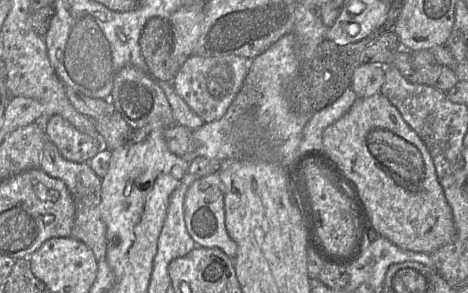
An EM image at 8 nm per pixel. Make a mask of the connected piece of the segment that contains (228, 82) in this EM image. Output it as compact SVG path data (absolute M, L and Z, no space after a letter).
M192 54L181 66L173 86L205 123L220 120L234 101L249 70L249 60L235 55L202 57Z

